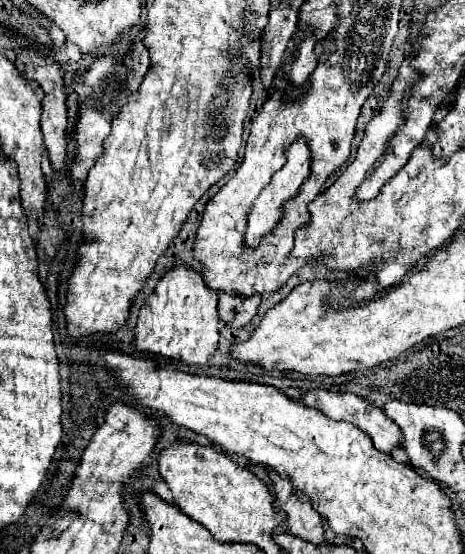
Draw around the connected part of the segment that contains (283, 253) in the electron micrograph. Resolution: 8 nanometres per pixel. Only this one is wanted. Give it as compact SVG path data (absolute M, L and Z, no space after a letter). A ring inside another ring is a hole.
M339 27L333 29L327 39L317 43L315 55L319 59L319 65L311 75L311 89L293 103L283 101L283 89L275 89L275 93L271 93L251 125L239 169L205 205L193 241L193 257L203 263L203 279L215 293L223 291L243 297L251 297L255 293L273 293L281 289L297 271L297 263L289 255L293 249L293 235L309 221L307 205L321 193L327 177L349 159L361 105L373 93L373 87L385 71L385 63L347 67L347 43L343 43ZM299 135L303 135L311 147L311 175L301 185L299 195L285 203L283 219L279 221L279 225L267 235L267 239L261 241L257 251L249 251L243 239L251 203L269 183L271 175L285 165L285 151Z

